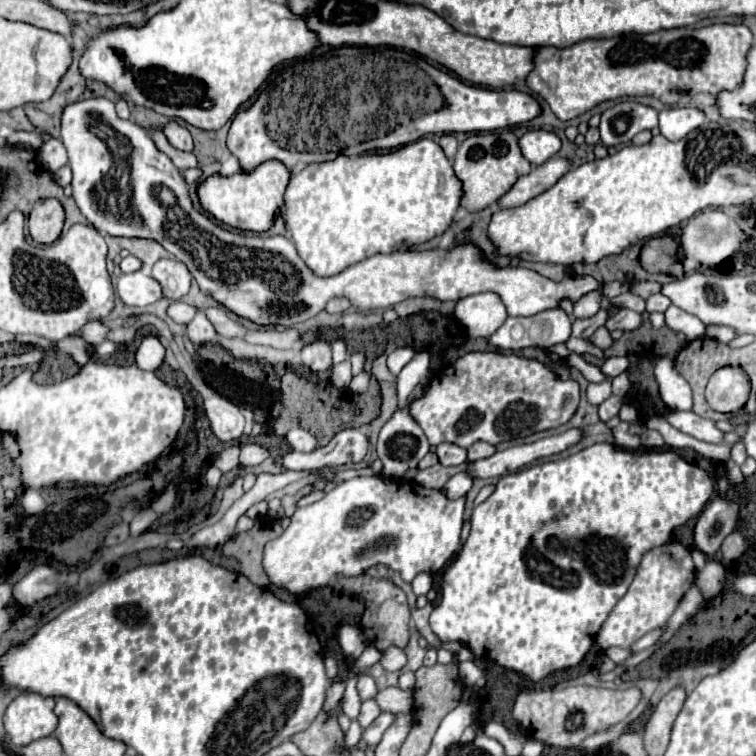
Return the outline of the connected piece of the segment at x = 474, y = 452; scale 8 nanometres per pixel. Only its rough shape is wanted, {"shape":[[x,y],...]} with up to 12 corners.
{"shape":[[475,442],[467,450],[467,460],[475,462],[495,454],[495,446]]}

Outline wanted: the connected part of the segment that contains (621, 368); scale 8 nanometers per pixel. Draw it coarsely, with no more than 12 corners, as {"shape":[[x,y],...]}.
{"shape":[[605,360],[601,372],[609,378],[619,376],[629,366],[629,360]]}

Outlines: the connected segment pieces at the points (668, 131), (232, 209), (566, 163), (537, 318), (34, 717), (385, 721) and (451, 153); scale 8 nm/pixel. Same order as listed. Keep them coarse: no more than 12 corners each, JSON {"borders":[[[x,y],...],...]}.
{"borders":[[[699,108],[659,112],[659,130],[667,140],[681,140],[699,128]],[[267,160],[249,174],[211,176],[201,206],[223,224],[265,232],[291,170]],[[555,156],[535,166],[499,200],[503,208],[529,202],[569,172],[571,160]],[[559,310],[507,318],[487,338],[501,350],[567,342],[571,318]],[[23,692],[7,706],[3,726],[15,746],[57,728],[55,700]],[[383,712],[361,732],[359,750],[375,750],[393,714]],[[453,134],[439,136],[437,142],[449,160],[459,148]]]}

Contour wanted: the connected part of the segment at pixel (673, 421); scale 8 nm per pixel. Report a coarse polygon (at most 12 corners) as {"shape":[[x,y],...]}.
{"shape":[[695,412],[663,414],[673,428],[717,444],[723,432],[713,420],[701,418]]}

